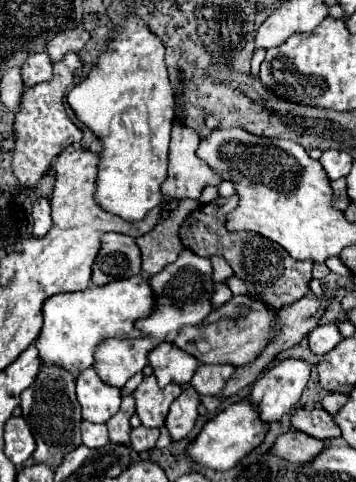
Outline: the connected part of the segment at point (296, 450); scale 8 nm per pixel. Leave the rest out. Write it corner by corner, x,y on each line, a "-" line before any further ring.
294,429
294,431
280,435
276,443
272,445
270,453
292,463
308,463
308,461
314,461
316,455
322,453
322,449
326,447
328,447
328,441
308,437
306,433
300,433

